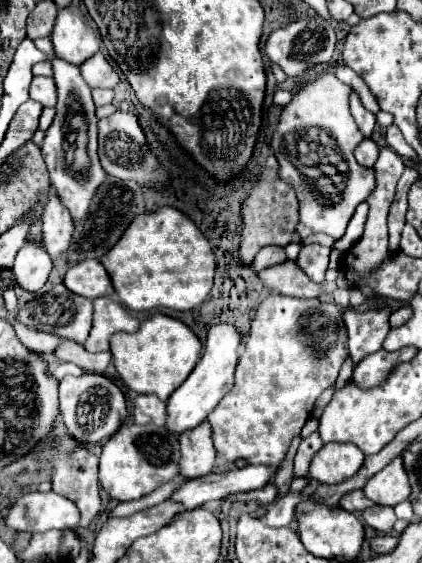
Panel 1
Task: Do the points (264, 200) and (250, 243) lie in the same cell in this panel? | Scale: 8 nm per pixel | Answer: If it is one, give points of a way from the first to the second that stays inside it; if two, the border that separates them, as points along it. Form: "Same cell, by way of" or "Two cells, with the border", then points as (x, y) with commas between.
Same cell, by way of (256, 222)

